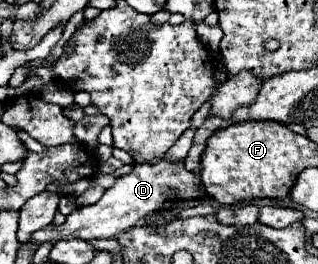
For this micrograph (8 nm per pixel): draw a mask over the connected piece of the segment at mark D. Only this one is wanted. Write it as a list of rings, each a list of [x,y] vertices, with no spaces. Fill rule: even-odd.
[[[163,159],[155,165],[133,165],[131,173],[119,177],[115,181],[115,185],[105,191],[101,201],[97,201],[95,205],[89,205],[89,207],[75,209],[67,217],[67,221],[59,227],[47,225],[39,233],[33,233],[29,245],[31,243],[45,243],[45,241],[55,243],[55,241],[61,241],[61,239],[85,239],[85,241],[89,241],[89,239],[117,237],[125,229],[141,225],[151,213],[159,211],[165,203],[165,191],[167,189],[175,189],[181,195],[181,199],[185,199],[185,201],[199,201],[199,197],[203,195],[201,185],[197,181],[197,175],[187,171],[183,167],[183,161]]]

